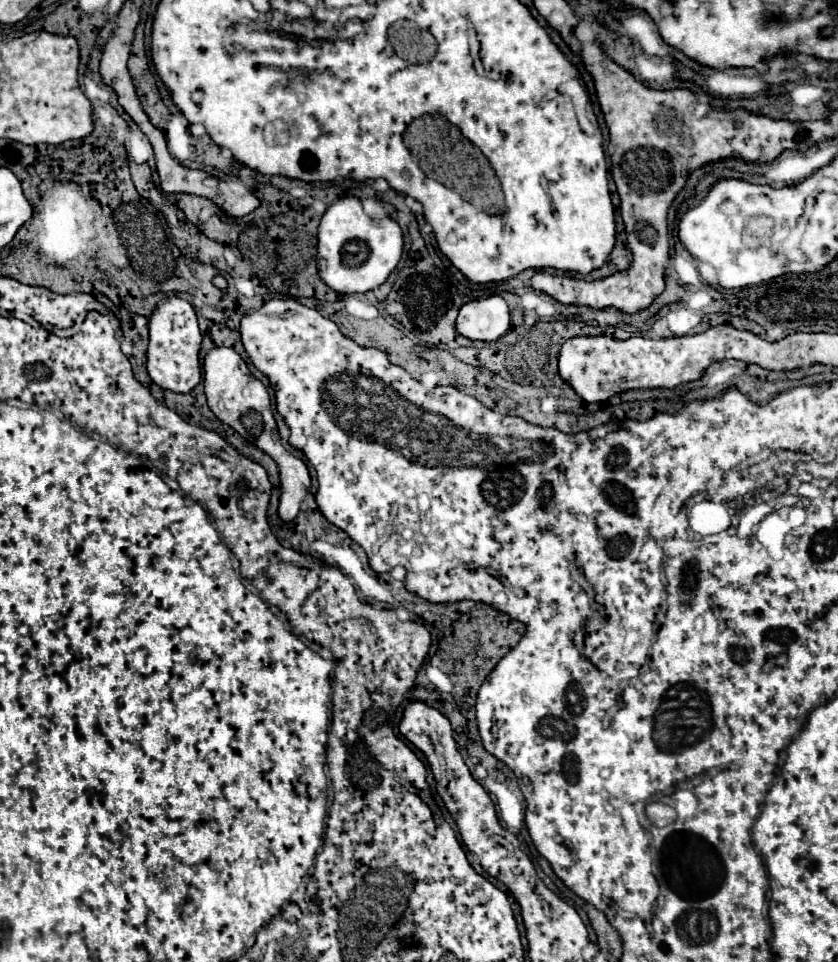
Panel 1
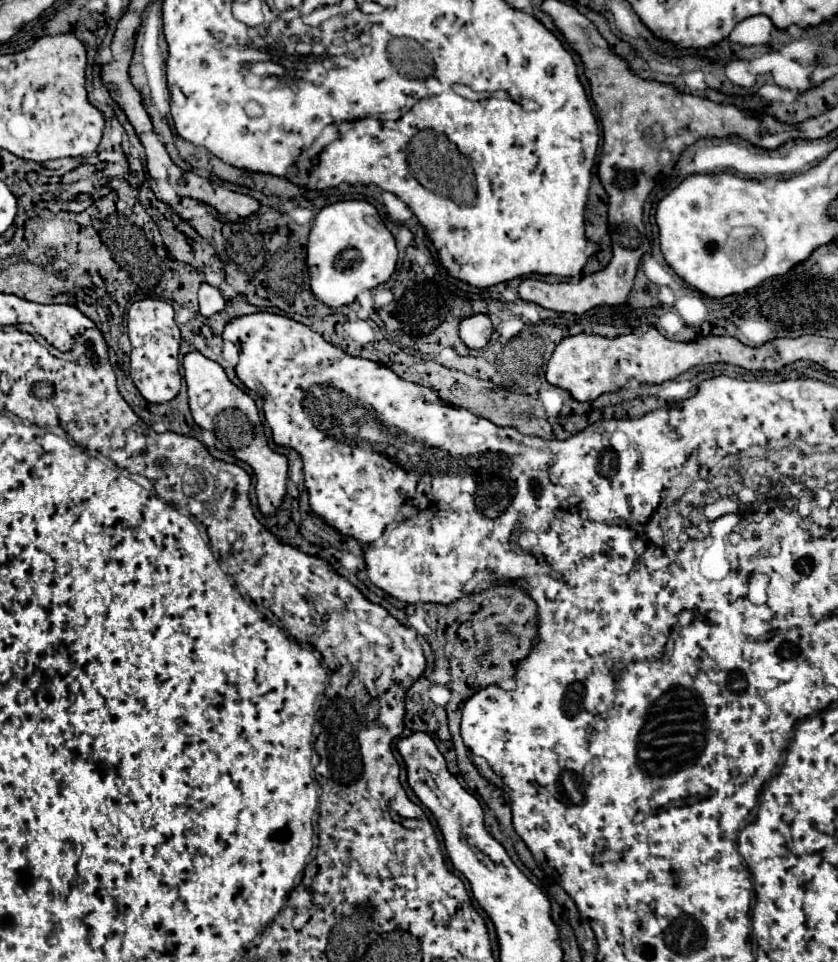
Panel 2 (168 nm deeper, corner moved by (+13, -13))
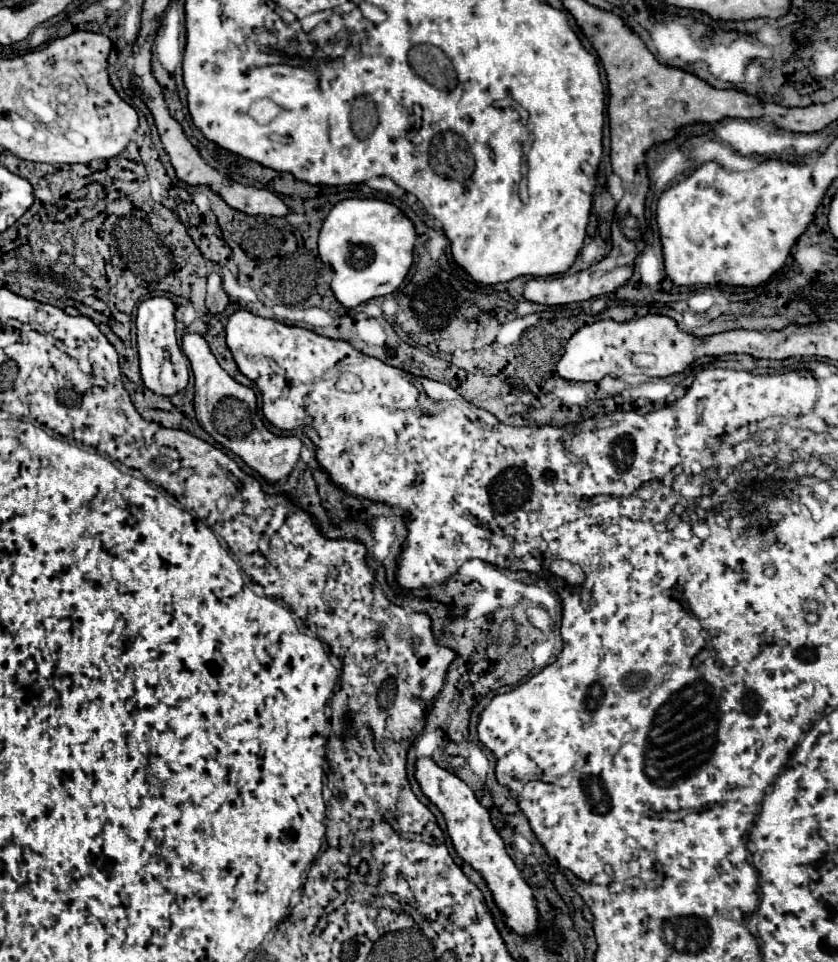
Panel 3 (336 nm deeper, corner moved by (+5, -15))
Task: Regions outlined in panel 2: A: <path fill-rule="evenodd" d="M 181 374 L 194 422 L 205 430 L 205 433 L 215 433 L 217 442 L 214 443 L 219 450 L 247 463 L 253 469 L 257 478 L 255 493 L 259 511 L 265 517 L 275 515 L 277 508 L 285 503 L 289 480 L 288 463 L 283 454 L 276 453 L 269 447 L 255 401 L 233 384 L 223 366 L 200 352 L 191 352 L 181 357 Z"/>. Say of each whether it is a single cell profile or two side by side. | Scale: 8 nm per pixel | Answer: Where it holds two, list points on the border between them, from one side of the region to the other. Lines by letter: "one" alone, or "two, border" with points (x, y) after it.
A: one

